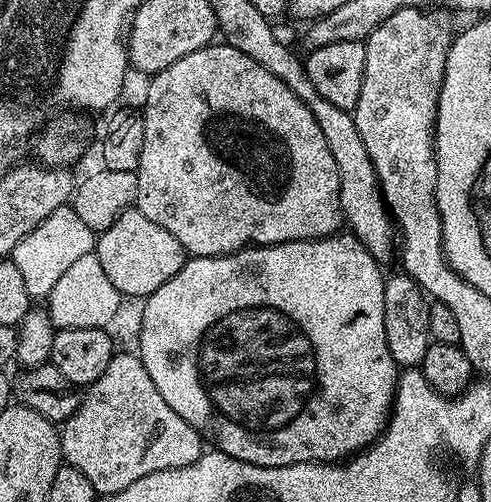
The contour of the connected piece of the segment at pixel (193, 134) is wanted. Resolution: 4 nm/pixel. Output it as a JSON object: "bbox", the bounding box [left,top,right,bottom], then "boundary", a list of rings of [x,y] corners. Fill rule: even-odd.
{"bbox":[135,43,342,257],"boundary":[[[210,43],[199,51],[191,51],[191,55],[183,55],[171,67],[152,74],[148,78],[149,90],[145,93],[145,138],[143,139],[143,155],[139,155],[138,193],[135,208],[151,223],[159,223],[166,231],[171,231],[175,239],[185,249],[186,254],[194,257],[222,257],[228,253],[237,253],[259,245],[282,245],[288,241],[318,241],[320,237],[331,237],[342,228],[341,204],[339,203],[339,167],[335,167],[335,159],[331,156],[331,147],[327,147],[327,139],[323,139],[323,131],[319,131],[319,123],[315,123],[315,115],[301,102],[271,71],[267,71],[255,59],[243,55],[235,47],[224,43]]]}

